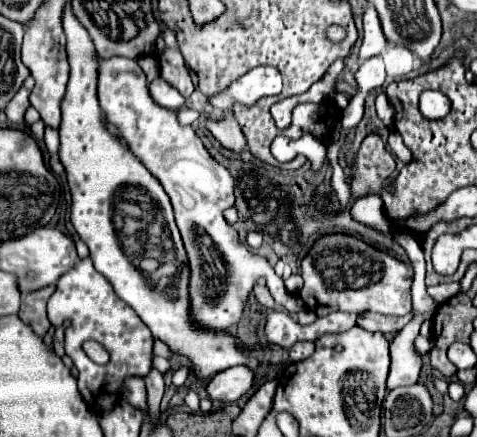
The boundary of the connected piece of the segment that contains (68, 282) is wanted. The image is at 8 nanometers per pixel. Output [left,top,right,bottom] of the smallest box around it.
[47,258,153,412]

